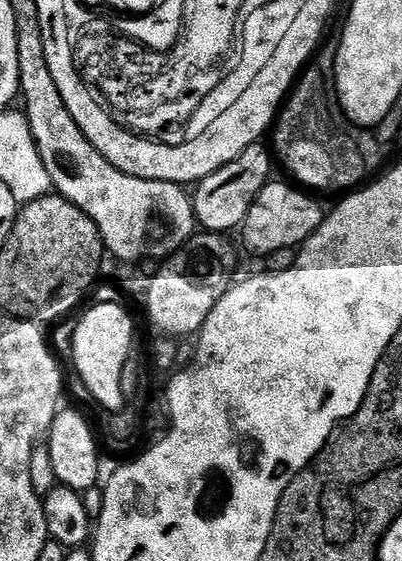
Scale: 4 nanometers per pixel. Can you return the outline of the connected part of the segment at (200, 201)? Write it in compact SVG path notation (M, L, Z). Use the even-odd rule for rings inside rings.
M255 144L249 146L240 156L236 156L236 160L232 160L228 164L224 164L224 168L220 168L216 172L212 172L212 176L202 179L197 183L196 189L193 191L192 201L194 204L194 216L197 225L203 231L211 234L221 234L223 236L229 235L229 230L236 231L243 225L245 218L249 214L257 197L260 196L261 190L271 181L270 176L270 154L272 158L272 150L269 145L262 146L263 144Z

